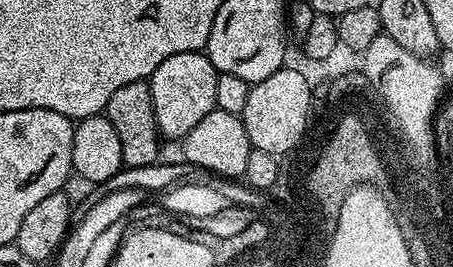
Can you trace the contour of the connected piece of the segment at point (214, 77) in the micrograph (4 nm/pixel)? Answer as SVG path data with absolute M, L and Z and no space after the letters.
M204 51L174 53L174 57L166 57L166 61L154 69L147 84L154 101L154 117L165 140L184 140L206 113L216 110L214 89L218 86L218 72Z

